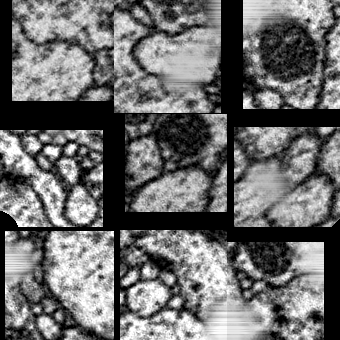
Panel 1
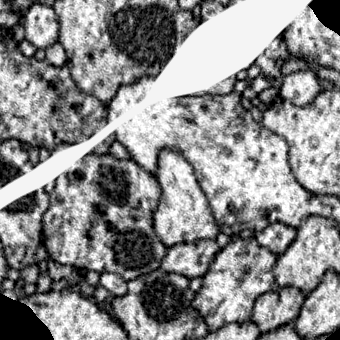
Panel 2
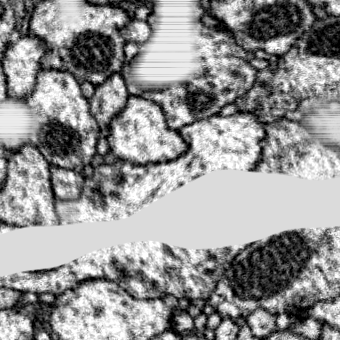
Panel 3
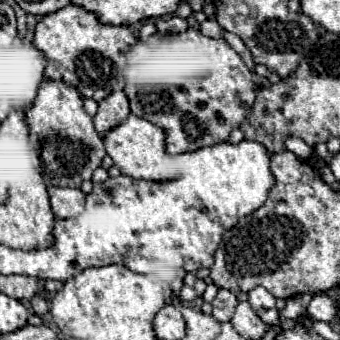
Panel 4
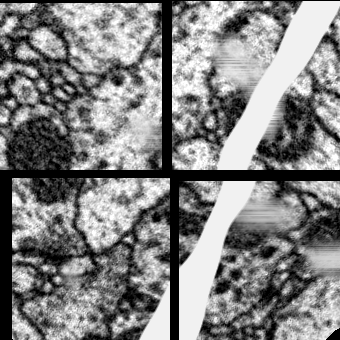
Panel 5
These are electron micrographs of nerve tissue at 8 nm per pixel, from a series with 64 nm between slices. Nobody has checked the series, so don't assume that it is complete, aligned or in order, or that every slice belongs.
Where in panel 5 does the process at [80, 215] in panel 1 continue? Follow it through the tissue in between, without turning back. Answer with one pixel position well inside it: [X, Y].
[49, 45]

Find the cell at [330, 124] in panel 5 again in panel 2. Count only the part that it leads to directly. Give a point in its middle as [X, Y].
[281, 306]

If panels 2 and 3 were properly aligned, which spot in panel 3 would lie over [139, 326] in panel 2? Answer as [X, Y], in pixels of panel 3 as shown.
[84, 21]

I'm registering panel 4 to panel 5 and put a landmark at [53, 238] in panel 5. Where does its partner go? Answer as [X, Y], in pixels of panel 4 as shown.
[304, 186]

